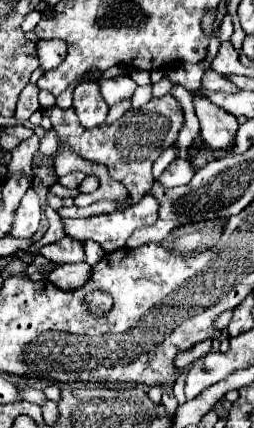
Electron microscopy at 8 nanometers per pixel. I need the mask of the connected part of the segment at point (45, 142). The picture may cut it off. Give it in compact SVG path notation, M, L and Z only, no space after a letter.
M51 128L48 133L42 139L40 139L39 151L45 156L50 157L56 152L57 148L58 138L56 135L56 131Z

